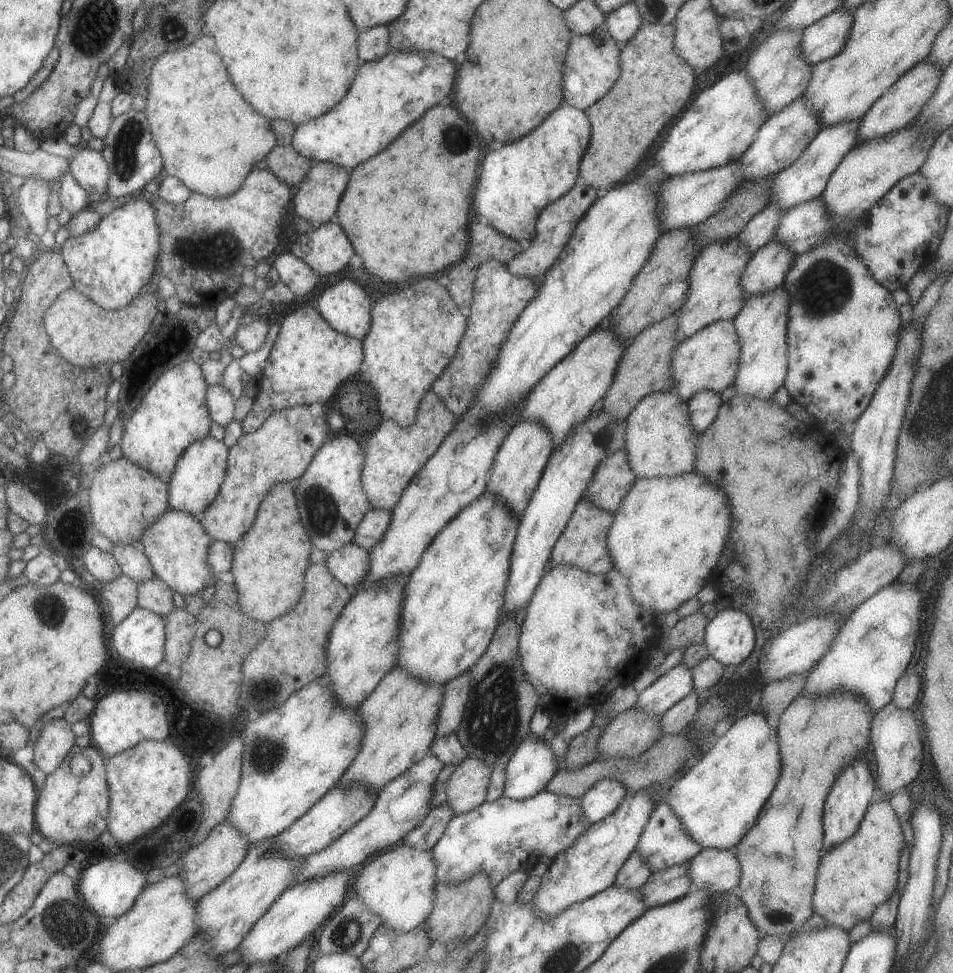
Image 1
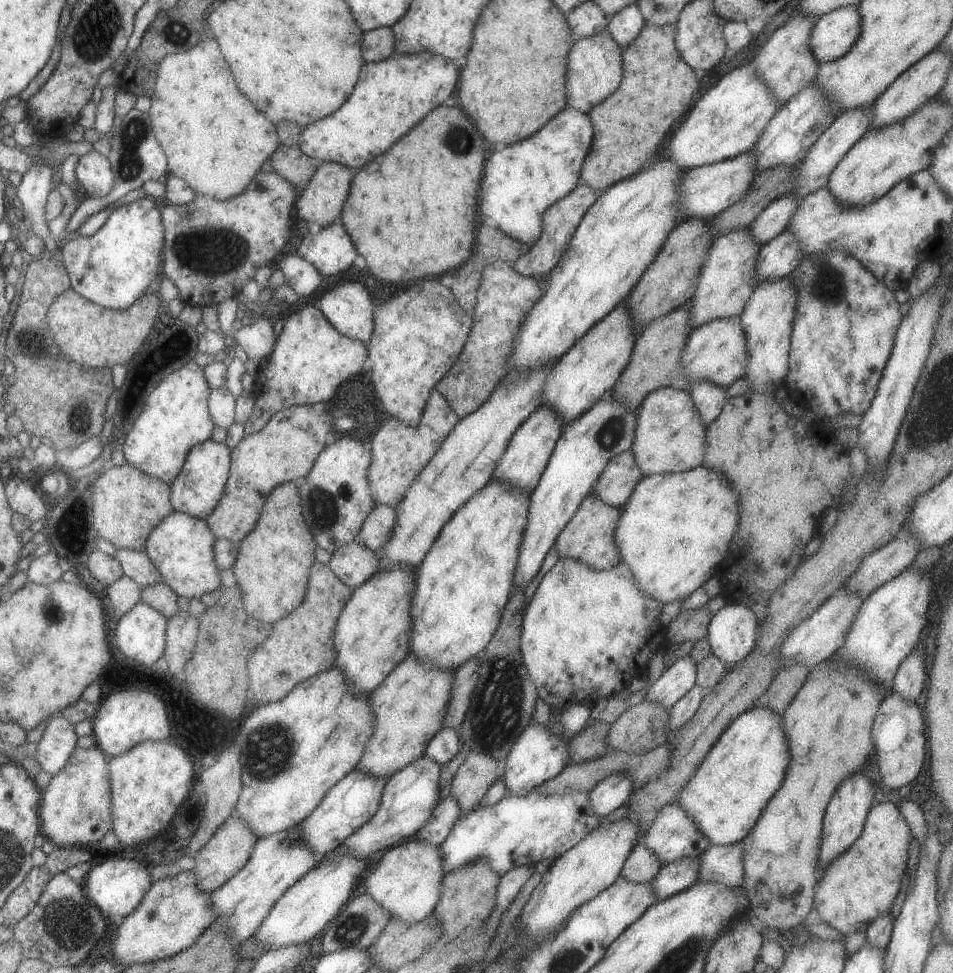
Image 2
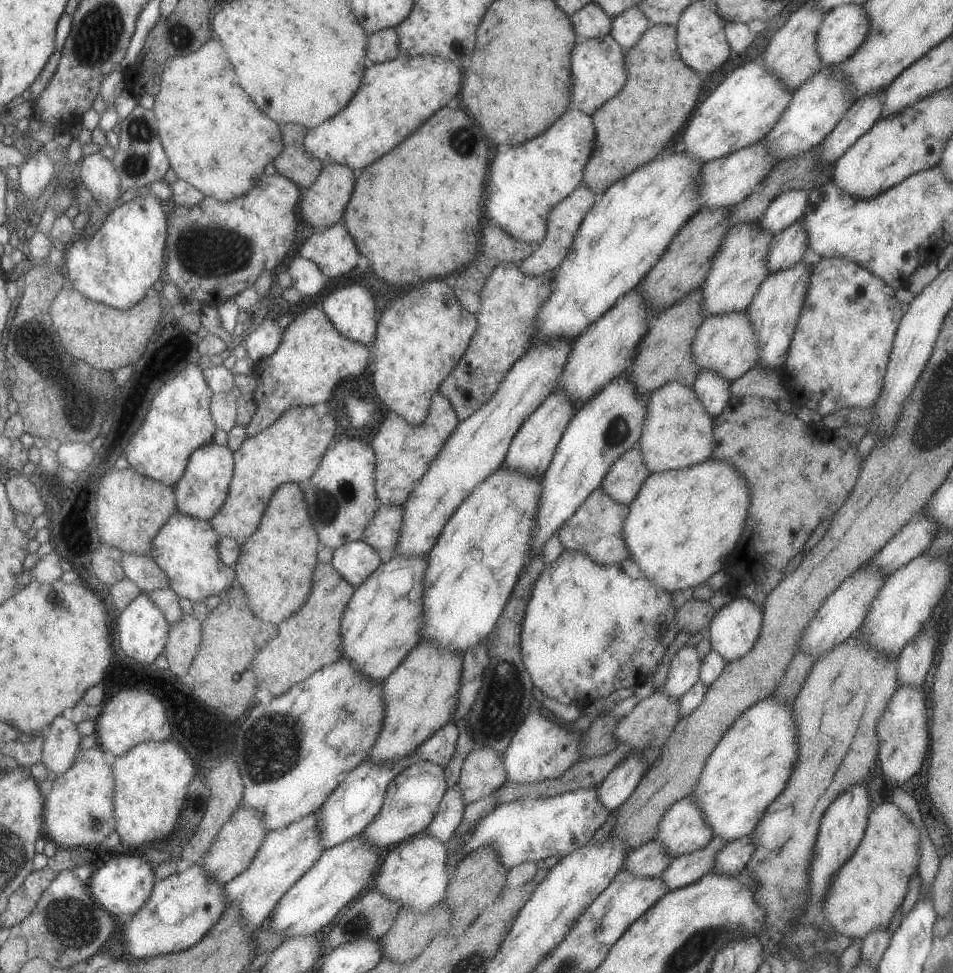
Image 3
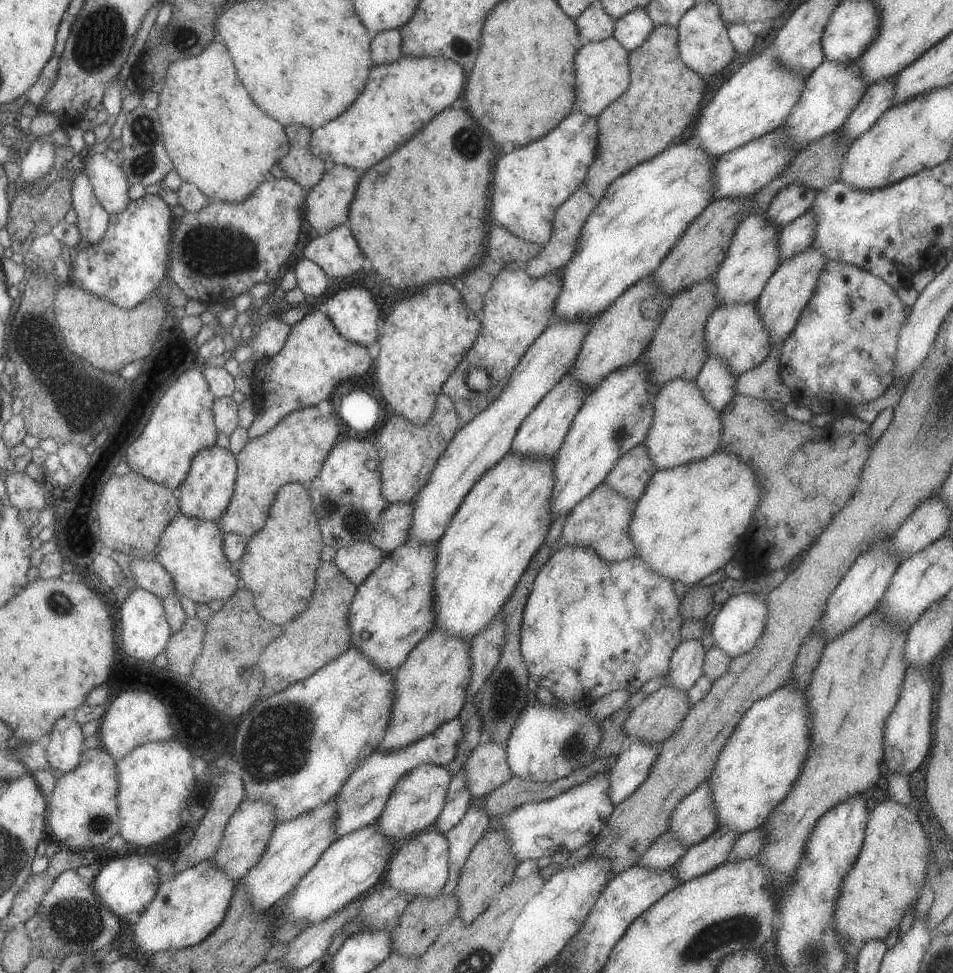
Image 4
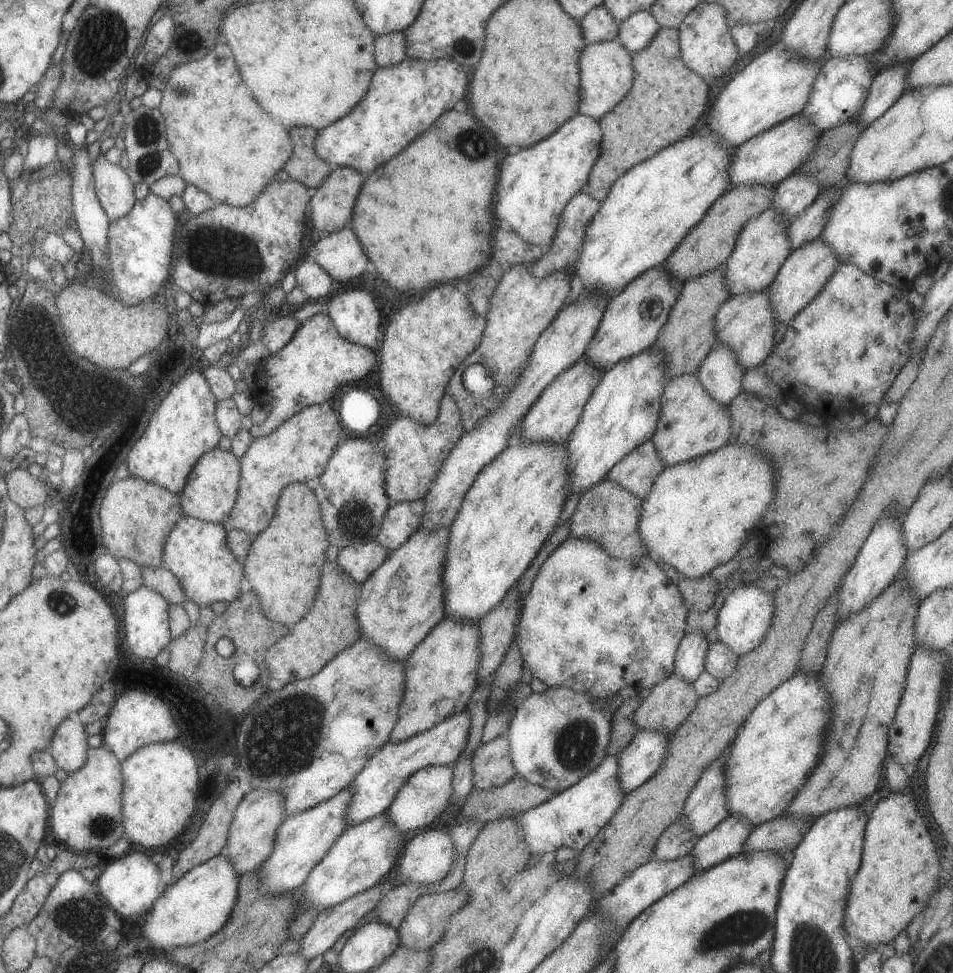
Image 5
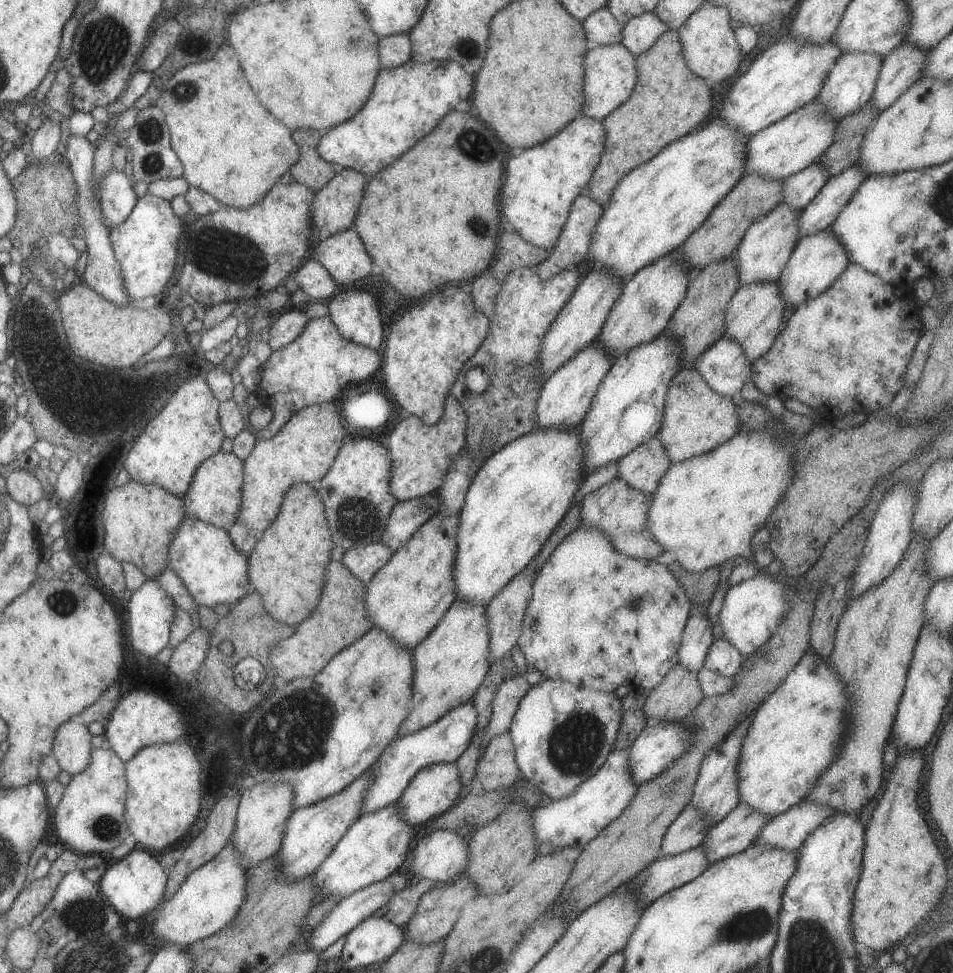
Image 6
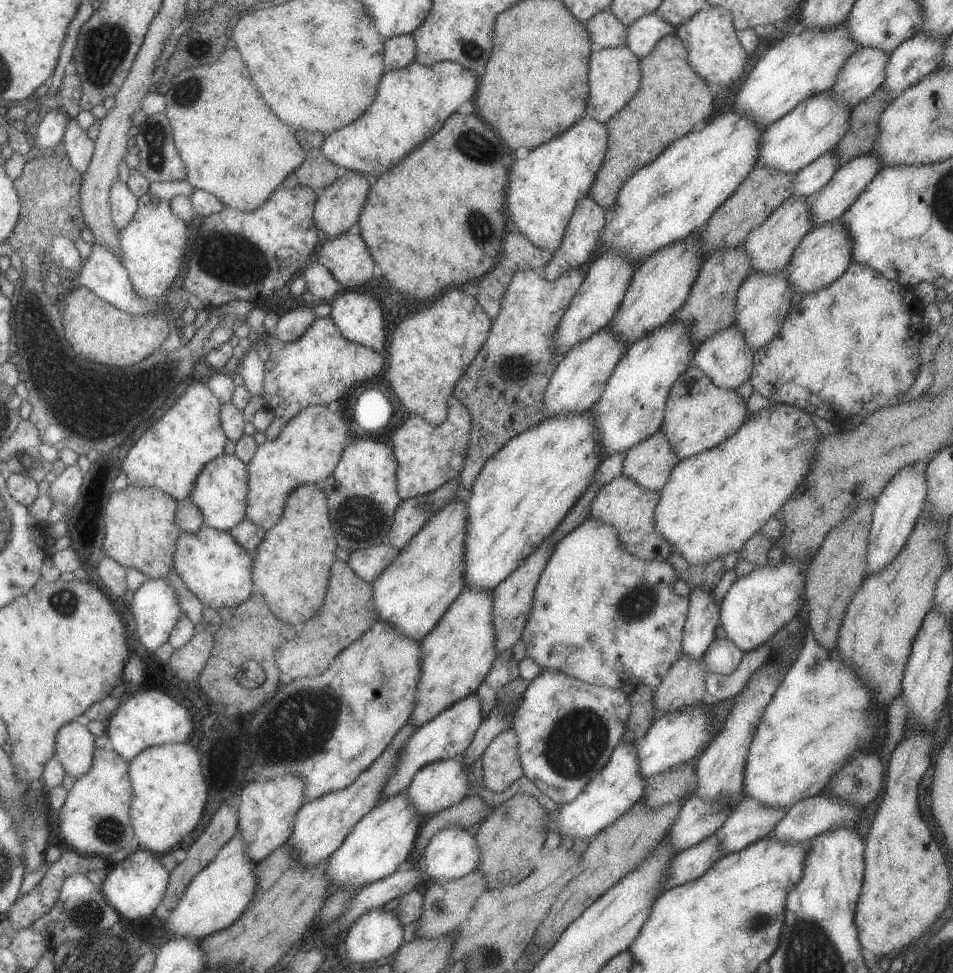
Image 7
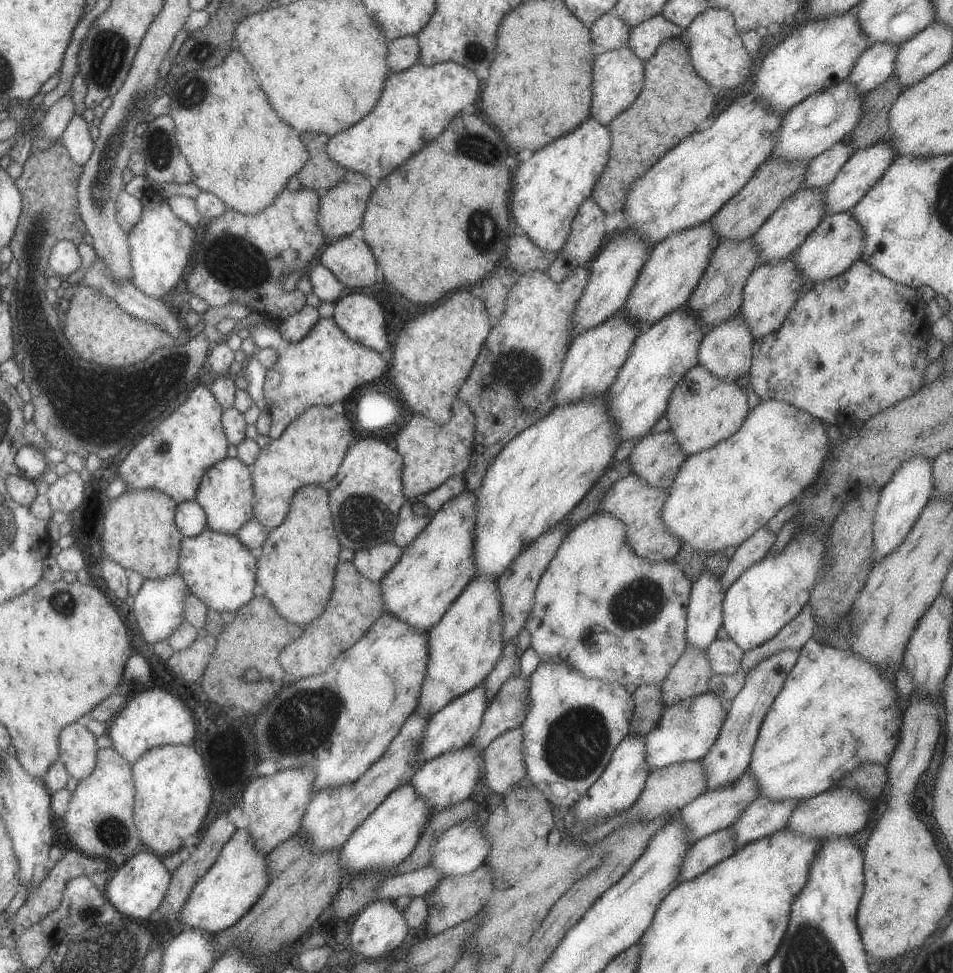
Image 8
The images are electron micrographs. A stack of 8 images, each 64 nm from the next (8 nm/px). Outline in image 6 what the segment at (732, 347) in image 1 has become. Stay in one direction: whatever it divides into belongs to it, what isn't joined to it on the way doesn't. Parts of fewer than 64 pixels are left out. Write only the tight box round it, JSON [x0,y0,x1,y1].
[725,280,785,363]

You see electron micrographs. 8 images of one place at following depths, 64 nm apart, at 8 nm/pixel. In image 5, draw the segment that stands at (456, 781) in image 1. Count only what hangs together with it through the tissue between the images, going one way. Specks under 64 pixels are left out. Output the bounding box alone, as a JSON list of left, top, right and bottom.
[471,735,517,791]

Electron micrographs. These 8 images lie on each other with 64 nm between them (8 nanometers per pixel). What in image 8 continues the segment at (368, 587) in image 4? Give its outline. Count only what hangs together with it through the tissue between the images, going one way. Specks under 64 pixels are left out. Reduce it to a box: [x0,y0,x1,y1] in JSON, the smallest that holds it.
[381,490,476,632]

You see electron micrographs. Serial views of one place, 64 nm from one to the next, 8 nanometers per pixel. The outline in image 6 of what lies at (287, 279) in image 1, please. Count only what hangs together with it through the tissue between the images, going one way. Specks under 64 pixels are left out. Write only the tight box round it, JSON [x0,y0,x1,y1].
[292,260,338,301]

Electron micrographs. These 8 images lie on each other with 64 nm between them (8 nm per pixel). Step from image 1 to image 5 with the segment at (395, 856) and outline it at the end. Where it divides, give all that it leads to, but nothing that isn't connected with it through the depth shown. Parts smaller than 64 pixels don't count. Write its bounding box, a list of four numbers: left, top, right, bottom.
[391,828,453,884]

